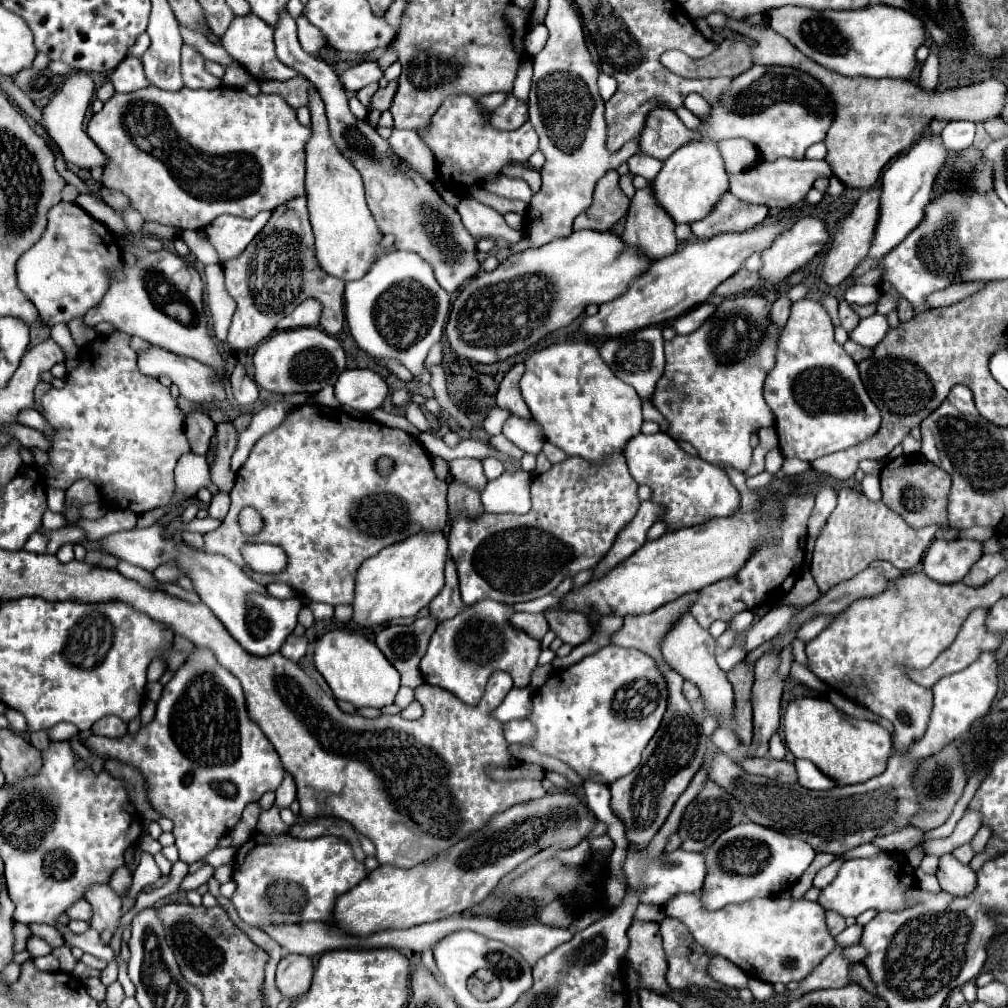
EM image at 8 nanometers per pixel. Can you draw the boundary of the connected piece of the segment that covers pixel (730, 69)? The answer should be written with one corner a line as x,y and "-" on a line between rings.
725,39
709,57
705,59
689,59
681,51
665,51
661,55
661,63
683,77
703,79
703,77
737,77
737,73
747,71
751,61
751,47
745,41

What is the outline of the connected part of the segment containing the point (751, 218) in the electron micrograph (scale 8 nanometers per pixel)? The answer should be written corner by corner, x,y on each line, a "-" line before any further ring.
727,191
725,197
721,197
721,201
717,201
717,207
713,207
713,213
709,213
705,219
693,221
689,225
697,239
709,239
709,237
715,237
721,233
747,231
747,229
763,223
767,213
769,213
767,205
745,203

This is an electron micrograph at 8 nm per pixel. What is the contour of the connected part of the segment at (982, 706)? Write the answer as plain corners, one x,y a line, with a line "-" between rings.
993,651
981,653
981,657
973,665
969,665
967,669
937,681
933,685
935,705
933,705
931,723
927,727
927,733
923,739
909,745
905,749
905,755
909,759
923,759
923,757
929,757
931,753
937,753
941,747
945,747
953,739
961,737
975,719
983,717
989,711
989,707
997,695
997,689
999,689
999,685
997,685
997,657

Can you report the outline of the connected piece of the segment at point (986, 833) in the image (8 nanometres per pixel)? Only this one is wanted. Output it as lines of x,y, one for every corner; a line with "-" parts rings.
985,826
979,828
977,833
975,834
973,840
971,841
971,845
975,854
981,853
991,837
991,830

